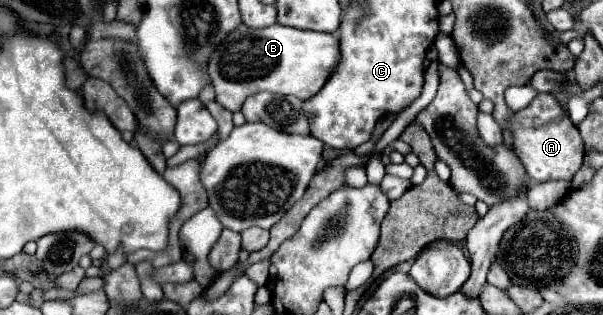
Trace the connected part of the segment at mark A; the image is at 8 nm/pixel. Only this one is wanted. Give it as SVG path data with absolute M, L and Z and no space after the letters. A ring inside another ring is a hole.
M537 94L525 110L511 116L511 138L515 144L513 152L533 182L571 180L583 164L585 154L579 130L553 94Z

